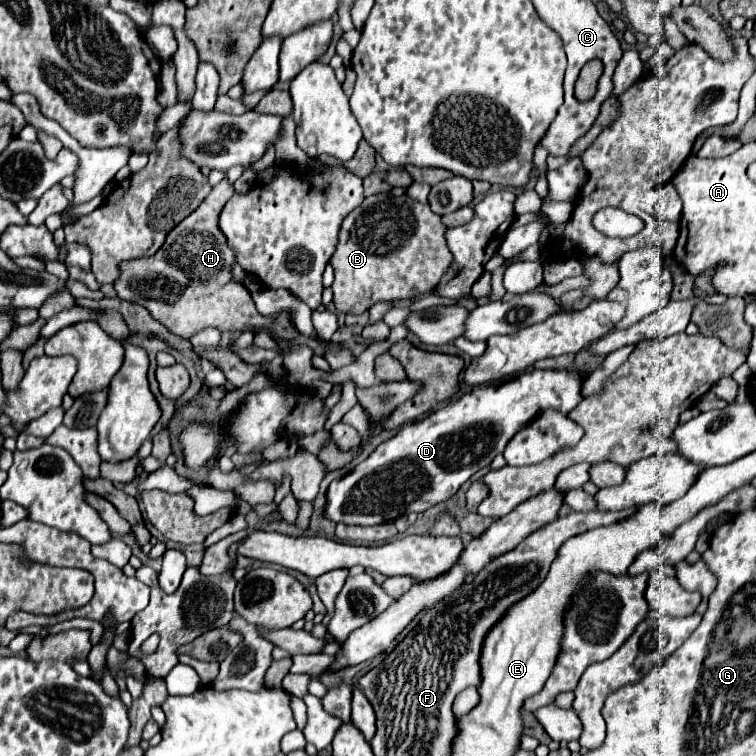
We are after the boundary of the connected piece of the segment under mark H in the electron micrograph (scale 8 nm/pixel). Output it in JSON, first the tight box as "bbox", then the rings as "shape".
{"bbox":[115,180,299,340],"shape":[[[227,180],[219,182],[207,200],[167,234],[163,246],[153,256],[121,262],[115,292],[121,300],[145,306],[157,322],[185,340],[207,326],[215,326],[221,332],[265,326],[275,330],[279,338],[293,340],[299,334],[289,318],[261,316],[249,290],[241,282],[233,280],[231,268],[235,264],[235,250],[229,246],[225,234],[219,228],[221,208],[233,194],[235,190]]]}

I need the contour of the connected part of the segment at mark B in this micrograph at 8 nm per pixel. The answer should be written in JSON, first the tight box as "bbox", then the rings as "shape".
{"bbox":[331,194,453,314],"shape":[[[377,194],[365,198],[365,202],[359,208],[355,208],[341,224],[337,252],[331,258],[331,264],[335,268],[335,282],[333,282],[335,308],[343,314],[363,314],[379,300],[417,298],[433,290],[453,264],[453,254],[447,246],[445,232],[447,226],[441,222],[441,216],[431,212],[429,204],[415,202],[409,196],[395,198]]]}

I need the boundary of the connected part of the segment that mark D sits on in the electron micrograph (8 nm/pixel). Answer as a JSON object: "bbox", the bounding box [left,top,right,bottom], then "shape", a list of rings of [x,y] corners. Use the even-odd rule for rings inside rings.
{"bbox":[323,370,581,526],"shape":[[[527,370],[499,384],[475,386],[457,402],[439,408],[421,424],[405,424],[387,442],[355,466],[349,474],[333,480],[323,506],[323,518],[343,524],[373,526],[393,522],[411,512],[425,512],[451,498],[463,482],[491,464],[519,428],[529,424],[545,408],[571,412],[581,402],[581,378],[573,372]]]}

